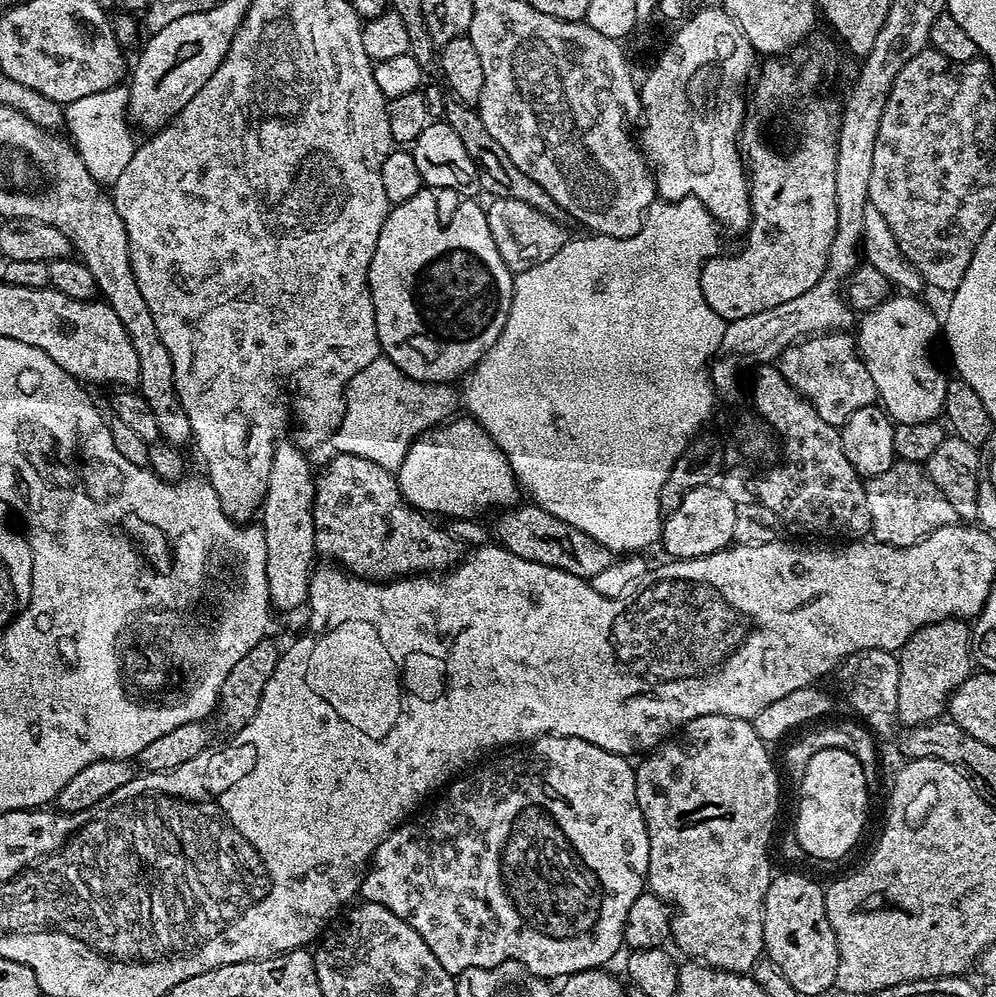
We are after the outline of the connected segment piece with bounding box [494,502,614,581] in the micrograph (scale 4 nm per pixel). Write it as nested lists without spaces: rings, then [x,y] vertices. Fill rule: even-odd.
[[[521,503],[501,511],[497,516],[500,517],[496,520],[495,543],[510,554],[518,554],[518,558],[566,570],[566,574],[574,574],[586,581],[591,581],[594,574],[602,574],[606,566],[613,564],[614,553],[610,549],[582,534],[582,530],[574,530],[574,526],[570,526],[568,522],[554,518],[554,514],[542,510],[534,503]]]

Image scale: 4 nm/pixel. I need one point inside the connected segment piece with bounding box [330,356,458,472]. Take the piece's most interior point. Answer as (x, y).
(385, 410)

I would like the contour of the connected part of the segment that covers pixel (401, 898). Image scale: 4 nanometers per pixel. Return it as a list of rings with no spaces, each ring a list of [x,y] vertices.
[[[538,736],[527,746],[509,752],[512,752],[509,756],[500,756],[477,772],[457,775],[447,785],[448,793],[433,808],[425,807],[389,832],[371,858],[359,895],[367,903],[386,906],[386,910],[398,914],[430,946],[430,954],[453,974],[471,968],[493,968],[507,960],[516,960],[530,974],[545,978],[563,978],[582,970],[604,968],[622,949],[626,914],[630,914],[634,898],[645,892],[648,879],[650,838],[636,797],[636,769],[623,756],[569,736]]]

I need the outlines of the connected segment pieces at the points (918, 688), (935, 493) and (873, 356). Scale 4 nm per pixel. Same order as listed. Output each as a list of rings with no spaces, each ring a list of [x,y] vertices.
[[[963,619],[943,620],[919,628],[898,653],[898,702],[894,713],[901,725],[917,728],[945,715],[948,701],[958,686],[974,671],[970,628]]]
[[[897,459],[890,470],[871,477],[864,485],[864,493],[866,507],[870,509],[870,536],[877,544],[909,548],[934,530],[955,524],[958,520],[954,506],[950,506],[946,494],[942,494],[942,490],[934,486],[927,471],[908,460]]]
[[[912,294],[889,296],[879,306],[871,308],[859,317],[858,327],[854,332],[858,355],[866,370],[870,370],[870,378],[874,378],[879,403],[896,424],[935,421],[944,411],[946,386],[949,382],[949,377],[944,376],[943,370],[936,365],[936,360],[932,357],[932,343],[938,340],[942,332],[941,321],[938,316],[936,320],[935,314],[922,301],[916,299],[920,298]]]

